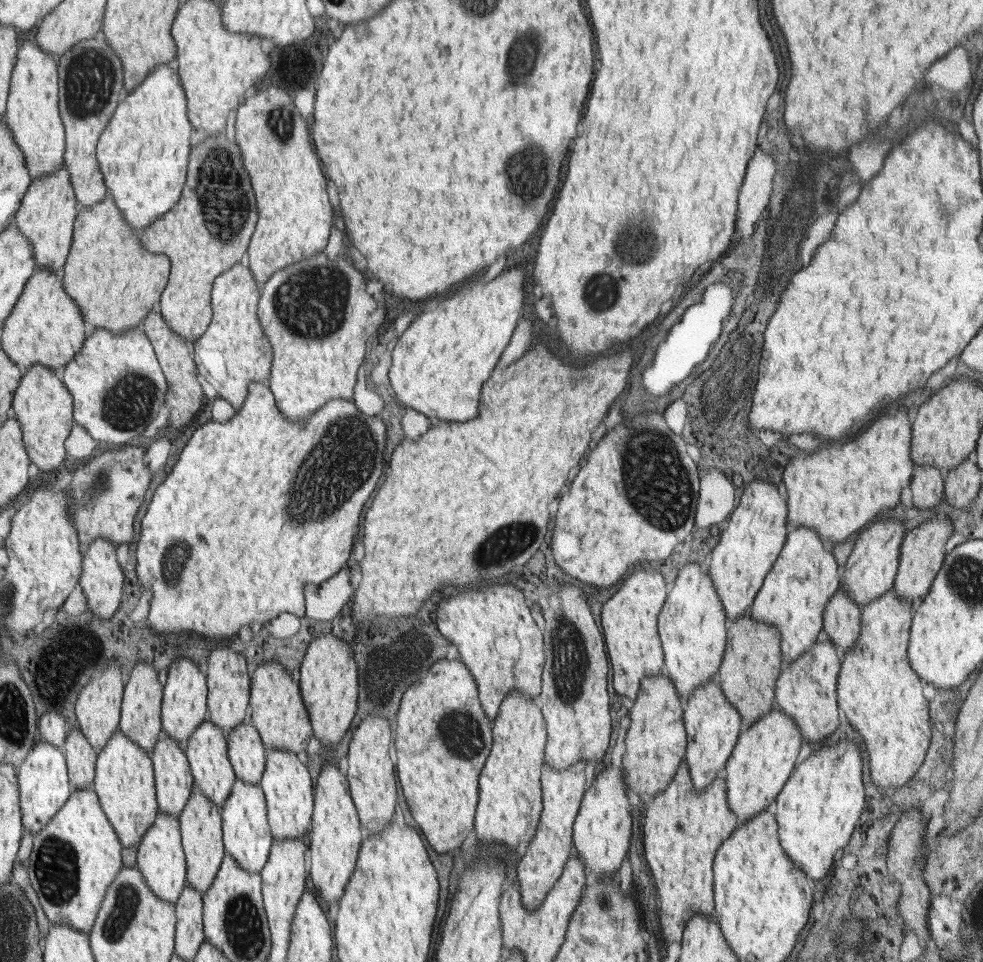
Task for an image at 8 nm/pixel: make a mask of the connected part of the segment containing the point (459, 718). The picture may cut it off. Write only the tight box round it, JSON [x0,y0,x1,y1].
[392,658,492,856]

